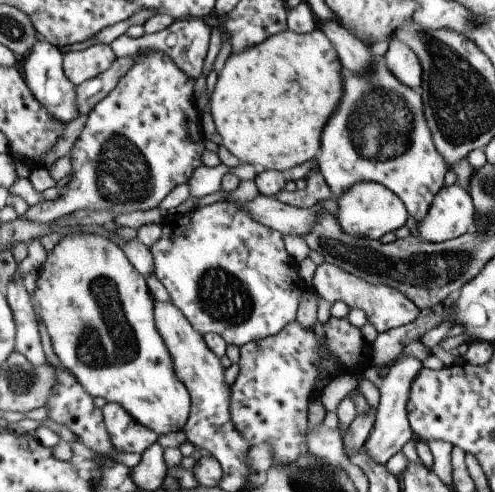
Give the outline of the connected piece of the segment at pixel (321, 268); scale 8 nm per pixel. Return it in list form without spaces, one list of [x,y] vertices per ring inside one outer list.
[[[324,262],[316,266],[310,288],[327,302],[333,303],[336,300],[341,300],[349,309],[360,308],[365,313],[366,322],[376,328],[378,333],[405,326],[405,324],[413,322],[420,313],[417,306],[413,302],[409,302],[401,292],[383,286],[383,284],[367,284],[365,280],[359,280],[353,274],[346,273],[334,264]]]

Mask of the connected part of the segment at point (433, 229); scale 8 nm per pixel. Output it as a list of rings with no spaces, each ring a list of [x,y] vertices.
[[[453,183],[435,193],[426,216],[417,224],[423,242],[445,242],[474,231],[475,210],[467,191]]]

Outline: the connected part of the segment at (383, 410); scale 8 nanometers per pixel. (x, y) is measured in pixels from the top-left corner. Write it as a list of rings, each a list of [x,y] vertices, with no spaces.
[[[401,356],[401,358],[394,360],[385,376],[378,379],[372,378],[372,383],[378,390],[379,404],[377,404],[377,410],[374,412],[374,423],[371,432],[364,440],[363,448],[365,448],[367,456],[379,466],[384,466],[393,454],[399,452],[401,446],[409,438],[414,438],[406,417],[405,404],[407,396],[409,396],[411,382],[413,382],[421,368],[421,361],[411,356]]]

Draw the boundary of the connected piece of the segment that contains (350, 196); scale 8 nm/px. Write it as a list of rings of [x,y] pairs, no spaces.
[[[358,182],[351,188],[347,188],[341,196],[337,196],[337,212],[335,220],[347,236],[357,236],[357,238],[375,240],[385,232],[394,232],[401,228],[407,220],[406,208],[388,188],[382,184],[372,182]]]

